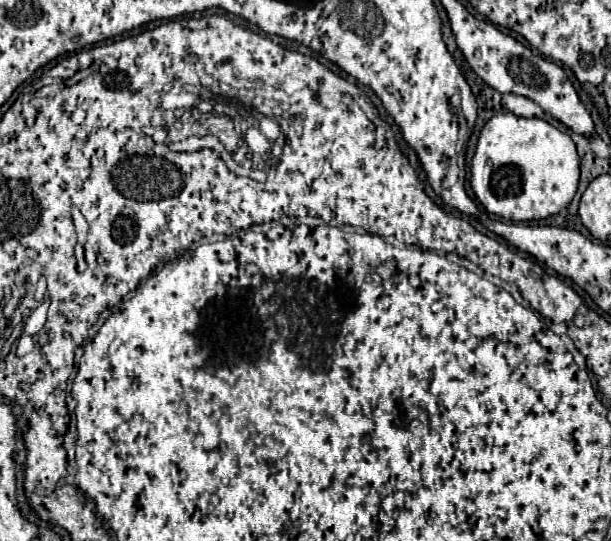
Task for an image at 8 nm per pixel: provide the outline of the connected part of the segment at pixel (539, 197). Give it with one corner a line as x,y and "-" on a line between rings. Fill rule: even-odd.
493,115
481,129
471,159
471,189
493,215
511,221
533,221
565,209
577,193
579,155
571,137
543,119

